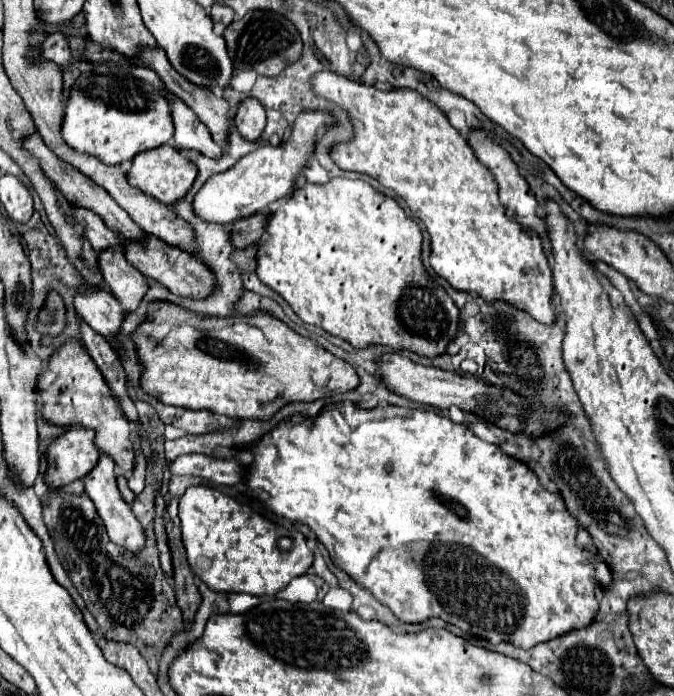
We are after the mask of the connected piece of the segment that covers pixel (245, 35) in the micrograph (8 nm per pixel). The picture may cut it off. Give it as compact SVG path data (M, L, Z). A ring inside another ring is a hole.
M249 12L247 16L233 20L223 34L227 52L235 70L255 70L261 76L277 76L287 64L301 56L303 44L295 26L275 12Z

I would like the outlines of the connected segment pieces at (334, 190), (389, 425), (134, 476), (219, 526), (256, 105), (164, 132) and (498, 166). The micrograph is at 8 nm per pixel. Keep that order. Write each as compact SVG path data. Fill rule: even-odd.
M343 176L331 178L327 184L305 182L305 186L297 186L293 190L293 194L285 202L279 202L275 206L275 210L267 218L265 232L267 232L269 238L267 240L261 240L257 244L257 276L259 276L259 280L265 286L273 288L279 296L283 296L287 300L287 304L295 310L295 314L305 324L319 326L325 332L329 332L333 336L339 336L339 338L351 342L355 348L363 348L367 344L383 344L383 346L393 346L393 348L409 350L409 352L415 352L415 354L427 356L427 358L435 358L435 356L443 354L445 352L445 346L455 338L457 324L459 324L459 310L455 308L455 302L447 296L445 288L437 286L429 278L427 270L423 268L419 226L403 212L403 208L393 198L377 192L367 182L363 182L363 180L349 180L349 178L343 178Z
M349 402L329 404L325 406L315 420L295 414L287 420L281 420L273 432L267 432L253 446L247 448L253 452L253 462L249 464L249 472L245 472L245 486L257 498L265 510L287 518L291 522L309 524L319 542L329 550L331 560L337 568L347 572L357 584L367 588L381 604L389 606L391 612L403 622L423 622L427 618L441 618L467 634L485 638L493 644L497 642L513 642L521 648L531 648L543 640L557 638L567 634L569 630L583 628L589 624L597 612L595 598L595 570L589 560L589 554L581 550L575 542L579 522L567 512L565 502L559 494L547 492L541 488L537 476L529 466L519 460L507 456L499 446L483 442L477 438L465 424L455 424L445 416L427 410L409 410L401 406L387 404L385 408L353 408ZM417 542L417 556L411 552L411 544Z
M137 454L135 456L135 466L133 466L133 472L129 476L129 488L139 494L143 488L145 488L146 480L146 460L143 454Z
M187 488L187 492L179 498L179 518L189 566L195 576L199 576L215 592L273 596L281 592L289 580L305 574L313 564L313 552L307 548L301 532L291 536L287 528L277 526L269 518L215 488ZM283 538L291 542L291 548L287 546L289 542L281 544Z
M245 98L239 102L235 114L235 126L245 140L257 140L265 128L265 108L255 98Z
M95 66L73 84L61 122L61 134L73 150L91 154L105 164L121 164L133 160L139 152L153 150L171 140L171 108L161 90L137 82L115 66Z
M471 132L469 144L475 148L477 158L493 172L493 176L495 176L495 180L497 180L497 184L499 184L499 200L501 200L501 204L507 208L507 216L509 216L511 220L519 222L523 228L529 228L529 230L533 230L535 234L541 234L543 244L549 246L549 236L547 236L545 220L537 214L537 210L539 210L537 198L535 198L535 194L531 192L529 184L519 176L519 170L517 170L515 162L511 160L511 156L509 156L497 142L493 142L491 138L487 138L483 132Z

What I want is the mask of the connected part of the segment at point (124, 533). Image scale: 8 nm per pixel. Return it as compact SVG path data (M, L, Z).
M101 454L99 460L97 460L97 466L83 478L85 494L93 500L95 508L97 508L97 512L99 512L99 516L101 516L105 528L107 528L109 538L111 538L115 544L119 544L119 546L123 546L123 548L127 548L127 550L131 550L131 552L137 552L137 550L143 548L145 534L143 534L141 524L139 524L137 518L133 516L131 508L123 502L123 498L121 498L121 494L119 494L119 490L117 490L117 478L115 478L115 470L113 470L113 468L115 468L113 460L111 460L107 454Z

